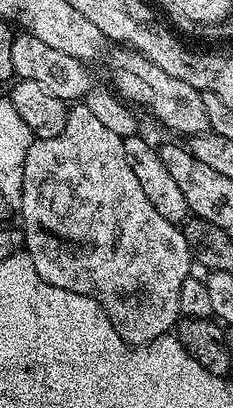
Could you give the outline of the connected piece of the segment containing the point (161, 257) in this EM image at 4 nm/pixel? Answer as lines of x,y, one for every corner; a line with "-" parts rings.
76,103
68,110
66,127
54,139
33,140
30,151
26,151
25,170
22,172
22,195
21,205
18,210
18,217
21,217
22,228
25,233
23,248
28,254
28,259
34,263
36,276
44,280
44,284
53,285
66,293
77,293
87,300
97,301
100,308
106,311
108,323
114,327
114,331
123,339
127,345
133,347
146,347
152,341
159,341
167,338
175,330
181,320
180,296
182,287
186,279
194,269
192,252
184,238
184,231
181,226
172,225
158,211
154,211
154,206
150,199
142,191
142,186
138,184
134,170
130,168
130,163
126,163
126,151
124,150
124,138
114,135
114,131
101,123
86,103

